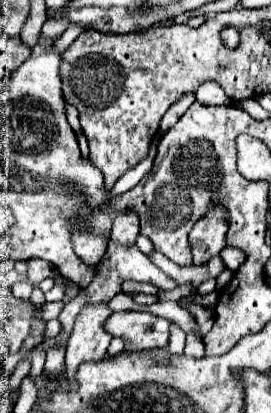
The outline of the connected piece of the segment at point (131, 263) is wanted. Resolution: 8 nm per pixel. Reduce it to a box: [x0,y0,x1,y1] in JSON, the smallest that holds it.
[54,244,176,346]

